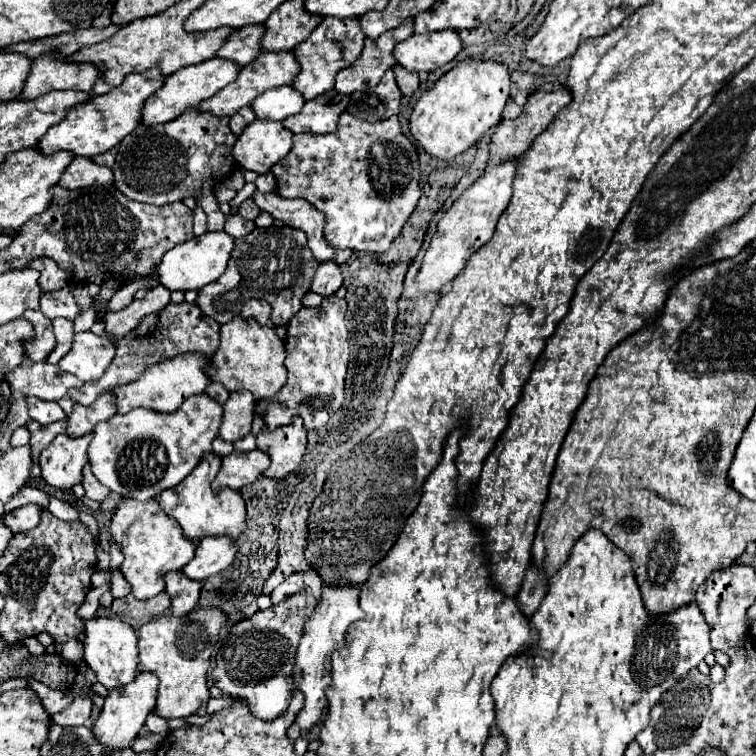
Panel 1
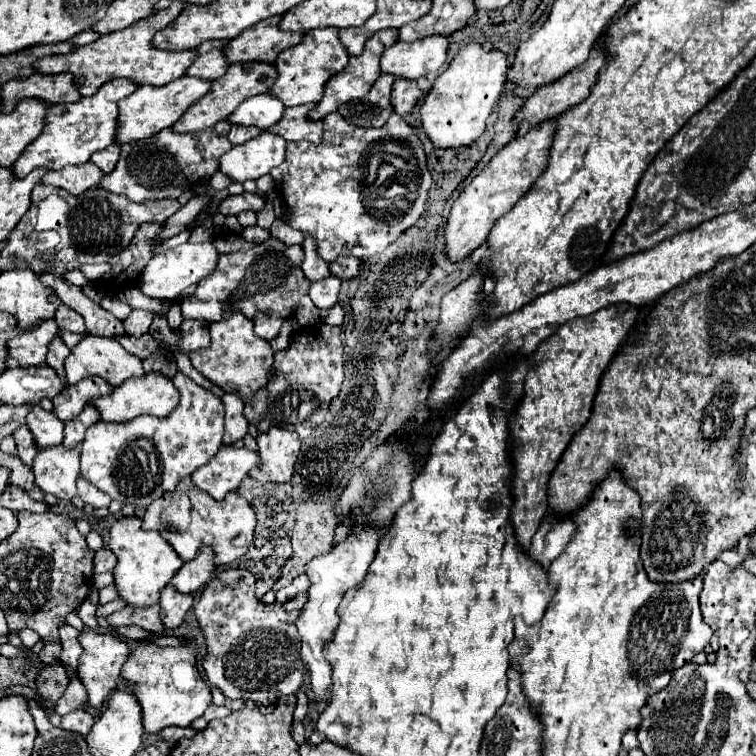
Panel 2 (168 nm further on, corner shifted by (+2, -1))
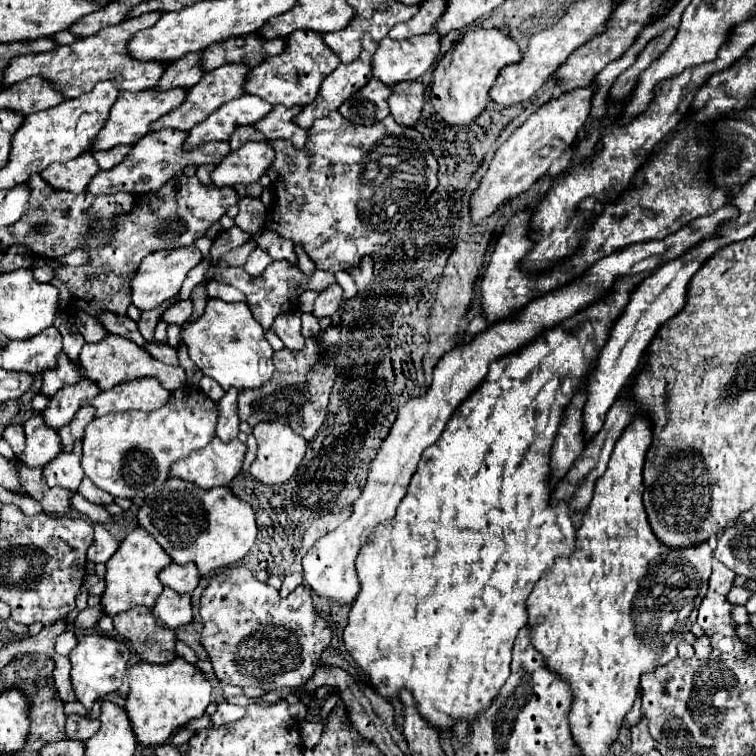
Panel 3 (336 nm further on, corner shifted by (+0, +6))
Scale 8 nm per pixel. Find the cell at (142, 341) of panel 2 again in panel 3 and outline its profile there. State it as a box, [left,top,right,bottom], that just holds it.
[145,342,179,366]

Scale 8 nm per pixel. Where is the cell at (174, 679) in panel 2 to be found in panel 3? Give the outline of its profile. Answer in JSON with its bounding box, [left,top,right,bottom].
[125,656,211,746]

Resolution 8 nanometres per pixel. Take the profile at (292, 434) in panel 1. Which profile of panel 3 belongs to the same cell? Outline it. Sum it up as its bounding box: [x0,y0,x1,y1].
[251,422,307,484]

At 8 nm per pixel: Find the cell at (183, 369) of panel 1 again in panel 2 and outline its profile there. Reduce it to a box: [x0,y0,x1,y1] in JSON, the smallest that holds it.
[91,371,179,421]

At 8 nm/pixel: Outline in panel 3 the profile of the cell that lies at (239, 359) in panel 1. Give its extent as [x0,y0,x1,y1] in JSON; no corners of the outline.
[181,298,273,392]

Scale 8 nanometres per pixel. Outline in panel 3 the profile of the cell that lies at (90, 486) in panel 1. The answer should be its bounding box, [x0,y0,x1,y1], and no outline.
[77,478,115,506]

